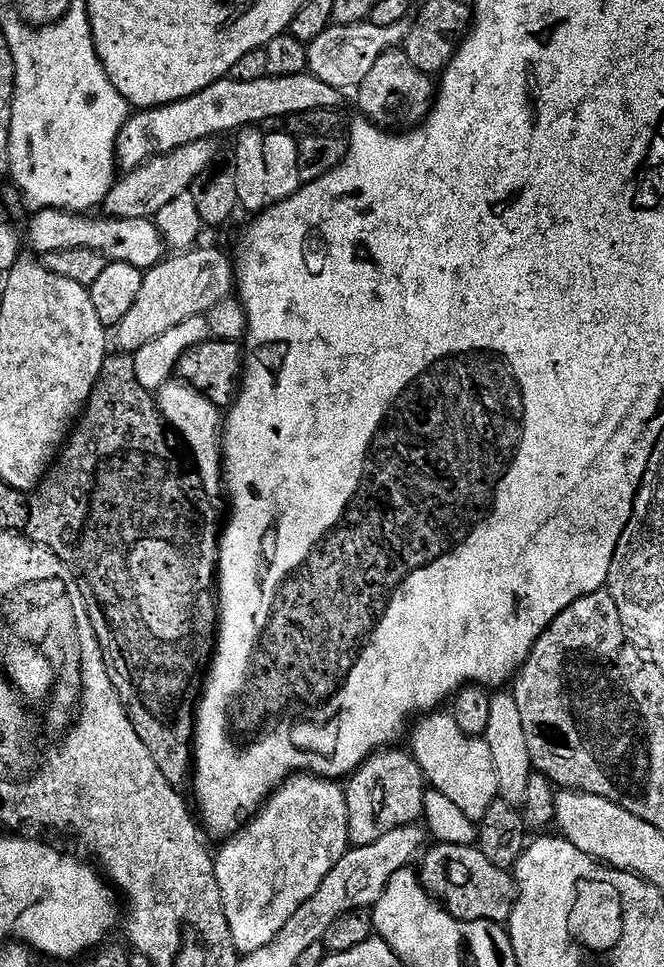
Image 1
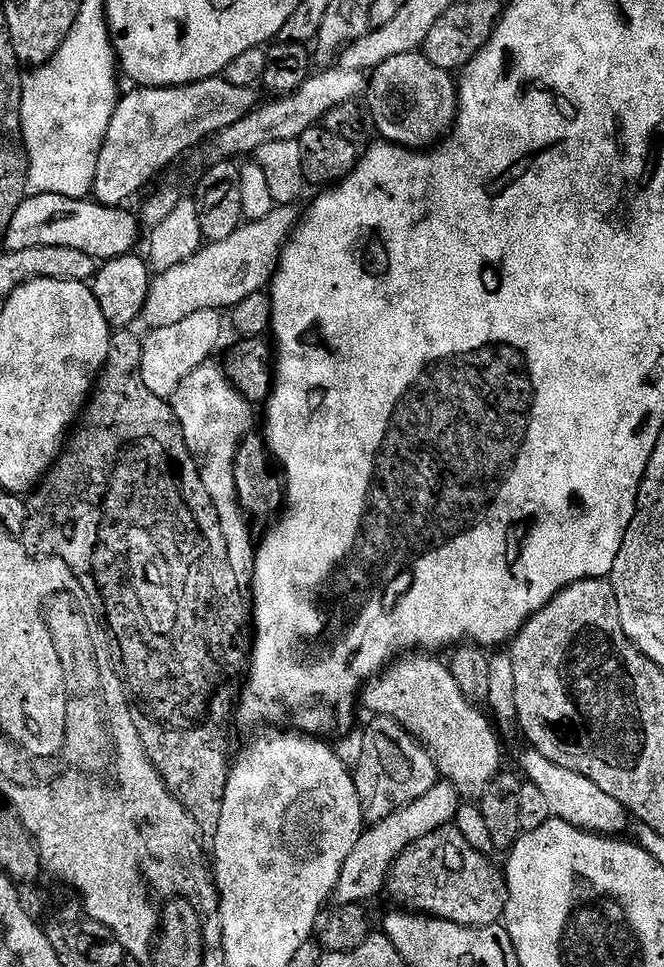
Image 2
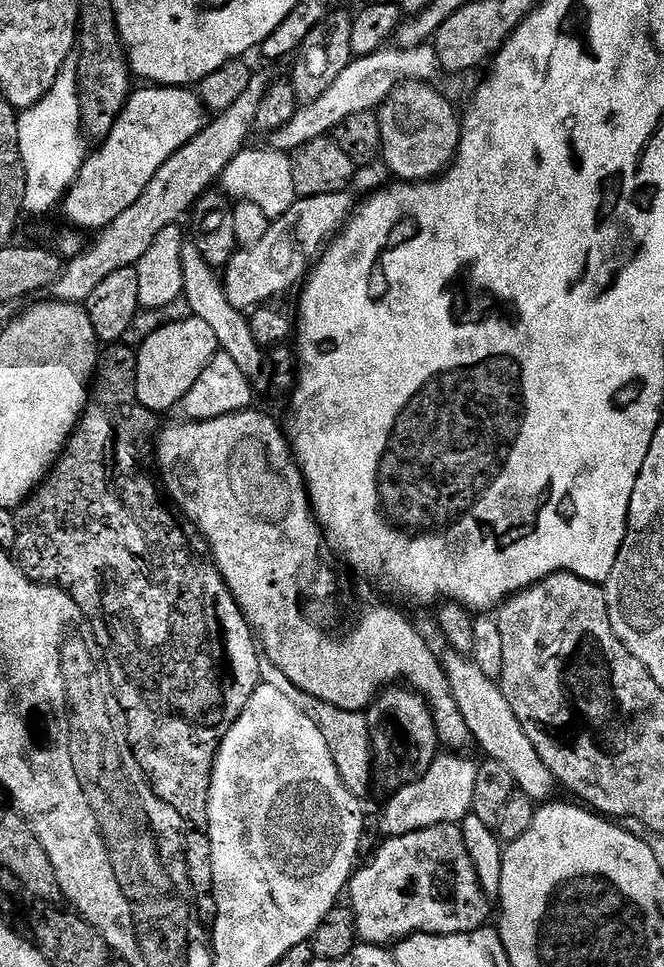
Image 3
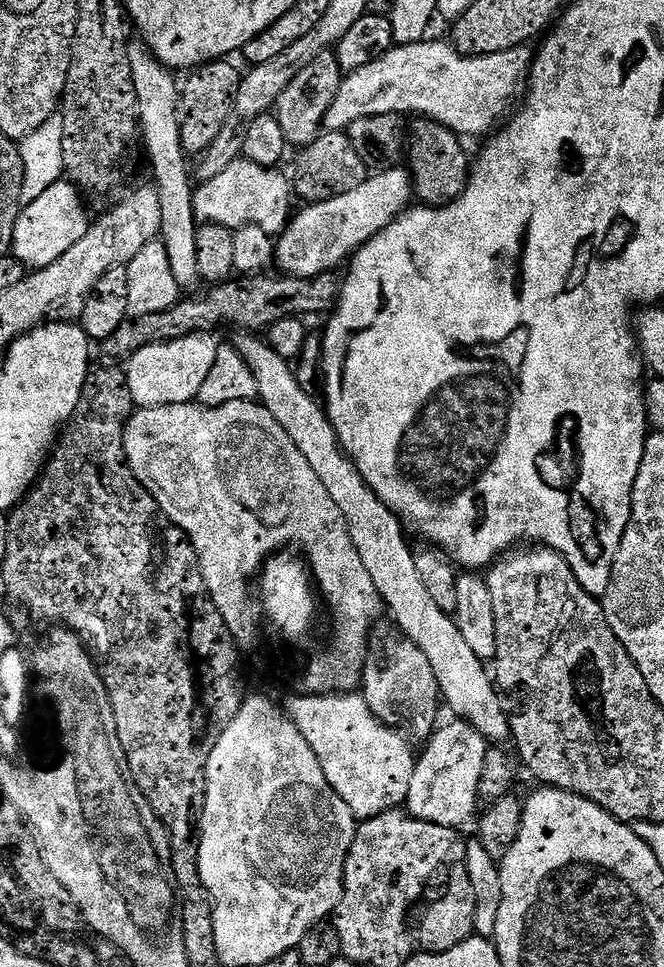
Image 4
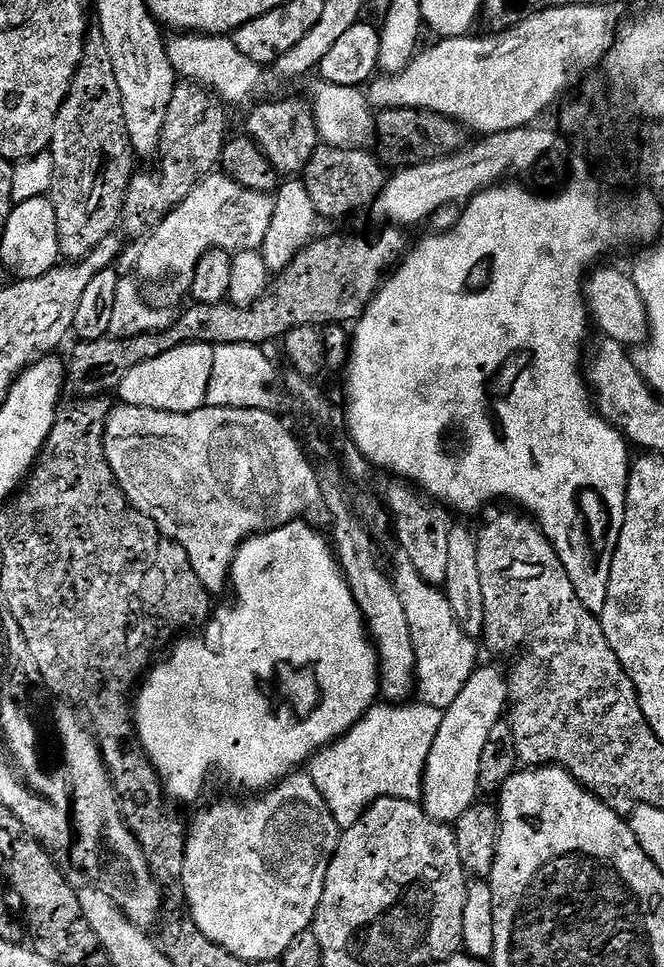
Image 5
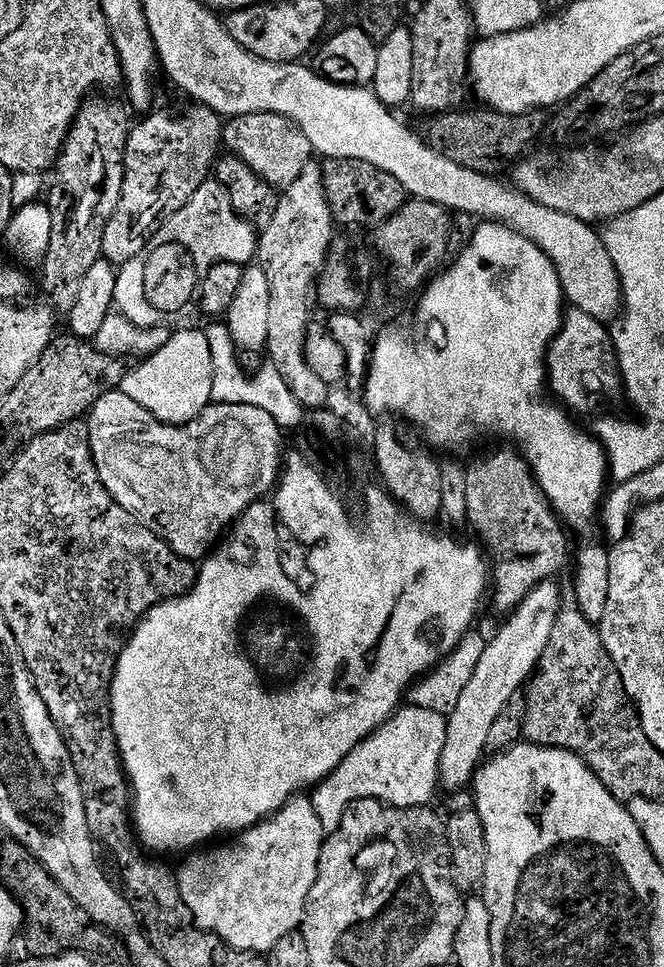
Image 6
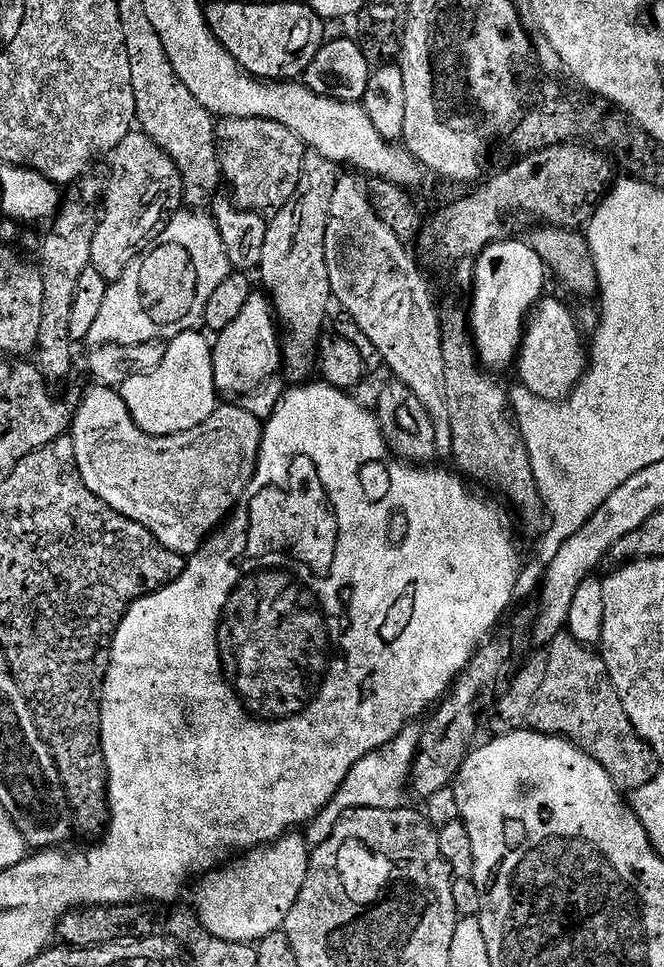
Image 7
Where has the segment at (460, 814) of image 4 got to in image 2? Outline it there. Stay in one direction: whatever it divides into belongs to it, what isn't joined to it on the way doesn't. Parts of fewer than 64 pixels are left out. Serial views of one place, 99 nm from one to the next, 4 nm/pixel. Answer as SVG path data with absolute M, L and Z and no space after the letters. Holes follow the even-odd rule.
M436 782L429 787L425 796L420 796L414 802L410 802L405 808L400 808L394 814L390 814L390 818L386 818L382 822L365 827L361 831L359 838L354 842L354 850L350 850L350 858L346 858L346 862L342 866L342 874L336 882L334 891L334 900L337 905L346 904L364 904L375 894L376 891L383 889L388 877L388 871L392 868L392 863L402 855L407 848L414 842L418 842L422 838L426 838L430 834L447 829L449 825L455 821L456 811L458 807L458 796L455 791L447 783Z

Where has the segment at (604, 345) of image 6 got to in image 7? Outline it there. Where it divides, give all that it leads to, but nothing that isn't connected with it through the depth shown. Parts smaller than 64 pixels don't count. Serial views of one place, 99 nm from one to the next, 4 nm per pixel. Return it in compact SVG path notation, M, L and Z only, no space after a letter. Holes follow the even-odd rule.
M551 294L545 295L526 324L518 353L519 383L526 390L530 390L530 394L543 400L566 400L580 385L580 380L588 371L589 363L586 340L584 344L575 316L562 301L555 300Z

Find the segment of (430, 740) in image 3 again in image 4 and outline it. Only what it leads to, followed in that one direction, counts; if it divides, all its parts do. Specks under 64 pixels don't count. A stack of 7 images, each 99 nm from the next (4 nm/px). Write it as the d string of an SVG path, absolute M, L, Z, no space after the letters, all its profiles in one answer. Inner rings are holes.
M377 623L373 628L371 637L368 641L368 657L364 659L364 679L362 681L362 693L369 703L370 710L390 728L395 728L403 733L412 742L427 742L431 740L433 732L438 727L436 719L442 712L442 697L438 678L434 678L434 669L430 666L426 654L410 639L407 634L401 632L395 623Z

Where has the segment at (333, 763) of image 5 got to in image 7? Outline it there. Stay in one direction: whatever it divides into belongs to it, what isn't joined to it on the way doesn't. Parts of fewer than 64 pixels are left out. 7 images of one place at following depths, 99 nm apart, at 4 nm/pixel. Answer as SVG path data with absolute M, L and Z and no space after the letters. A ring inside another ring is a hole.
M416 724L403 728L386 746L371 752L364 759L360 759L350 770L350 774L343 780L342 786L336 791L330 803L315 817L305 829L305 844L309 849L317 848L330 838L334 828L341 821L342 814L352 809L394 809L404 803L404 792L407 793L411 779L412 767L416 755L420 751L423 729Z

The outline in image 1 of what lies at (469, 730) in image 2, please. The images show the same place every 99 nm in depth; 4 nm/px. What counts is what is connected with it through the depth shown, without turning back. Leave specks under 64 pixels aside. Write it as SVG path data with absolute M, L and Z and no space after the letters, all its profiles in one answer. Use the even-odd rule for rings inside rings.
M433 711L431 714L425 715L420 722L421 724L417 728L415 725L411 729L410 740L412 736L412 745L410 745L410 751L416 757L416 761L420 763L425 781L435 791L441 792L446 798L450 798L450 802L454 802L454 806L458 810L462 810L462 814L466 814L466 818L480 821L488 813L490 806L500 800L498 770L494 766L494 757L490 754L490 746L483 738L462 734L462 729L452 717L451 711Z

